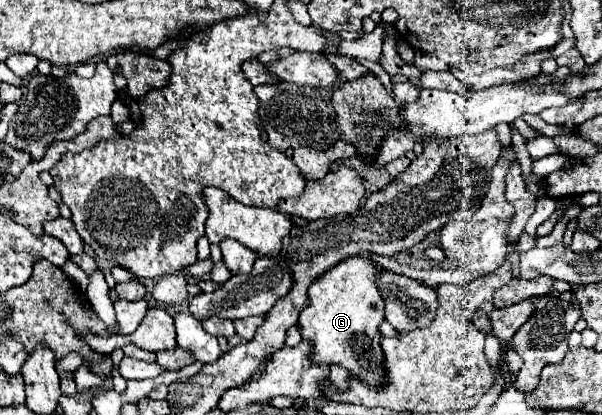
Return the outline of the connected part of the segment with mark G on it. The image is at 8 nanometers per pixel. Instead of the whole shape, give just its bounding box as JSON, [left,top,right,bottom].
[298,257,386,387]

